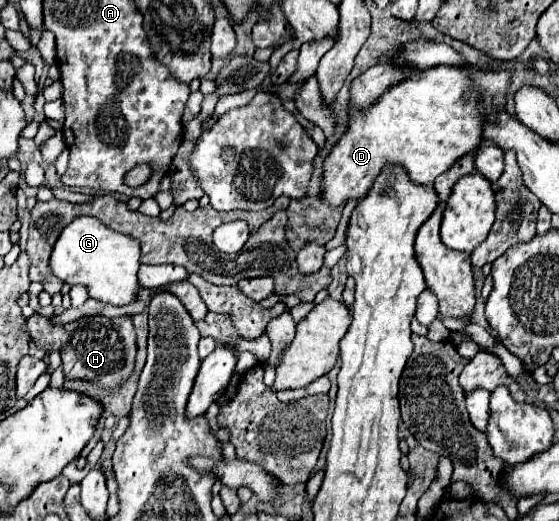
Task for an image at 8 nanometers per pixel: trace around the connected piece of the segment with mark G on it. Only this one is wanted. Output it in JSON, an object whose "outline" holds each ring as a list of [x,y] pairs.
{"outline":[[[81,216],[75,218],[63,232],[57,244],[53,246],[51,254],[51,270],[53,274],[69,284],[69,286],[85,286],[89,296],[111,304],[111,306],[127,306],[137,300],[139,294],[139,280],[137,272],[141,266],[141,246],[135,238],[109,230],[101,226],[97,218]]]}

